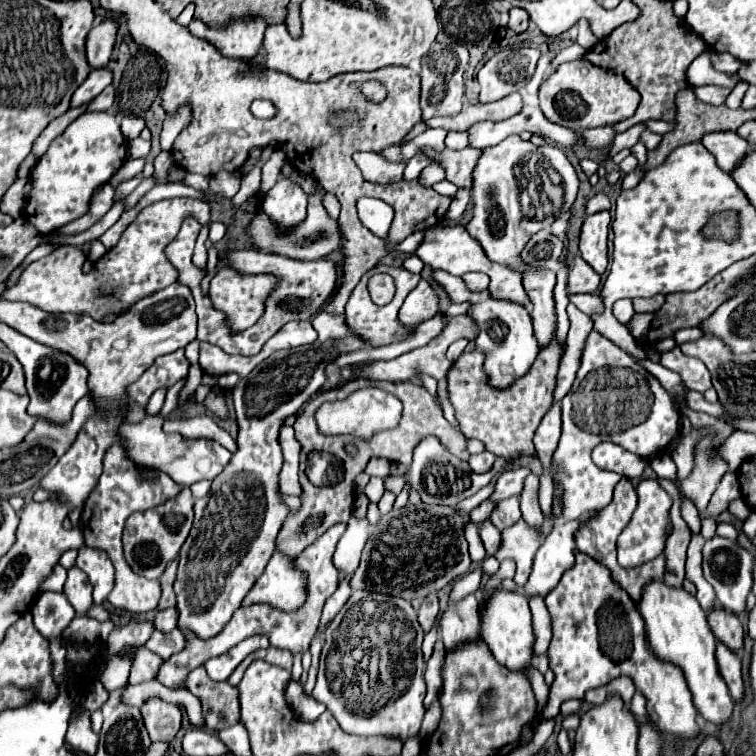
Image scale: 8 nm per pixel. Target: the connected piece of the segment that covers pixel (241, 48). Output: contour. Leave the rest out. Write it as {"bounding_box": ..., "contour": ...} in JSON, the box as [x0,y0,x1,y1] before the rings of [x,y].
{"bounding_box":[188,19,266,59],"contour":[[[250,19],[248,23],[232,23],[232,27],[224,27],[224,31],[216,31],[216,27],[204,27],[200,21],[192,21],[188,31],[208,41],[218,49],[222,57],[228,59],[250,59],[256,56],[262,47],[266,23],[262,19]]]}

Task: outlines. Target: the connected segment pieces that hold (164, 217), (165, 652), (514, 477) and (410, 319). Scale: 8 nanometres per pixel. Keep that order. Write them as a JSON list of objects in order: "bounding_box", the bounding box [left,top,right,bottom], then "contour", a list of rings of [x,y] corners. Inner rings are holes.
[{"bounding_box":[4,197,210,321],"contour":[[[174,197],[144,207],[138,217],[124,229],[120,241],[94,263],[92,271],[82,271],[82,251],[78,247],[58,247],[50,255],[30,263],[19,280],[4,291],[9,301],[30,303],[48,313],[80,313],[96,321],[108,315],[128,311],[136,301],[168,287],[178,279],[176,267],[168,261],[164,249],[180,231],[184,217],[194,217],[200,225],[210,219],[210,207],[190,197]]]},{"bounding_box":[144,629,184,659],"contour":[[[172,629],[170,633],[154,631],[144,647],[160,655],[162,659],[168,659],[168,655],[174,655],[176,651],[180,651],[180,647],[184,647],[184,635],[178,629]]]},{"bounding_box":[490,469,528,503],"contour":[[[516,469],[516,471],[508,471],[508,473],[500,475],[498,481],[496,481],[494,493],[490,495],[490,501],[498,503],[502,499],[508,499],[512,495],[518,495],[522,491],[522,483],[524,483],[524,477],[526,475],[528,475],[526,469]]]},{"bounding_box":[400,279,438,327],"contour":[[[420,279],[418,287],[406,297],[400,309],[400,321],[408,327],[418,327],[422,321],[432,319],[438,313],[438,295],[428,281]]]}]

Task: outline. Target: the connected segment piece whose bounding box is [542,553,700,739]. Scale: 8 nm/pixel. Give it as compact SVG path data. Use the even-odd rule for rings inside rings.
M578 553L576 567L566 571L560 583L546 595L546 609L552 619L548 655L556 679L550 685L550 699L542 711L542 719L556 717L566 699L584 699L588 689L602 687L620 675L628 675L634 679L636 689L646 697L648 717L662 733L672 733L682 739L700 735L696 723L698 711L684 683L684 673L678 667L662 663L648 649L642 615L600 563L592 563L588 555Z

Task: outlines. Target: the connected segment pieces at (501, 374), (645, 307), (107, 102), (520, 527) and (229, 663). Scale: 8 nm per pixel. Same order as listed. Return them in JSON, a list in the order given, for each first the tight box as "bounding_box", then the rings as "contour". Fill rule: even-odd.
[{"bounding_box":[434,271,538,389],"contour":[[[434,271],[434,279],[444,285],[448,295],[452,297],[454,303],[462,301],[472,301],[474,305],[470,307],[468,315],[472,315],[480,327],[480,333],[476,337],[476,349],[484,353],[484,365],[486,365],[486,379],[492,389],[508,389],[516,379],[528,373],[532,367],[538,347],[536,347],[536,337],[532,331],[532,317],[530,313],[516,305],[516,303],[500,303],[498,299],[492,299],[488,291],[482,293],[470,293],[462,281],[462,277],[448,275],[446,271]]]},{"bounding_box":[632,295,664,313],"contour":[[[656,295],[650,299],[632,299],[632,303],[634,303],[634,311],[638,311],[638,313],[652,313],[662,307],[664,295]]]},{"bounding_box":[88,87,114,111],"contour":[[[106,87],[98,97],[94,97],[90,103],[88,103],[88,109],[90,111],[106,111],[110,109],[110,105],[114,103],[114,87]]]},{"bounding_box":[496,519,540,587],"contour":[[[524,519],[516,521],[512,527],[506,527],[502,531],[502,543],[496,551],[496,559],[514,559],[516,561],[516,575],[514,581],[518,587],[524,587],[528,581],[532,559],[540,547],[540,533],[538,529],[530,527]]]},{"bounding_box":[204,635,270,681],"contour":[[[252,635],[248,639],[244,639],[242,643],[238,643],[236,647],[232,647],[230,651],[226,651],[220,657],[212,657],[204,663],[204,669],[208,673],[210,679],[214,681],[226,681],[230,677],[230,673],[244,661],[246,655],[250,655],[256,649],[268,647],[270,641],[266,635]]]}]

